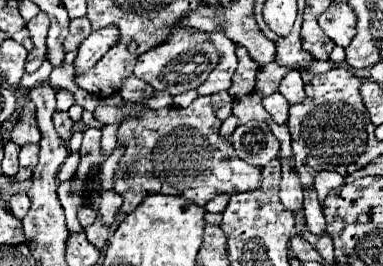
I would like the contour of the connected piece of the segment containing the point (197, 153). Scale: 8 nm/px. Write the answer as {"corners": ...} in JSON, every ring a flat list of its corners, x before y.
{"corners":[[199,96,189,108,141,110,125,118,119,126,119,142,125,142,127,150,113,184,117,194,123,196,121,212,133,212,151,194,183,196,197,206,205,206,217,194,261,188,261,168,243,162,235,154,231,138,221,138,219,128,221,120,215,116,209,96]]}

